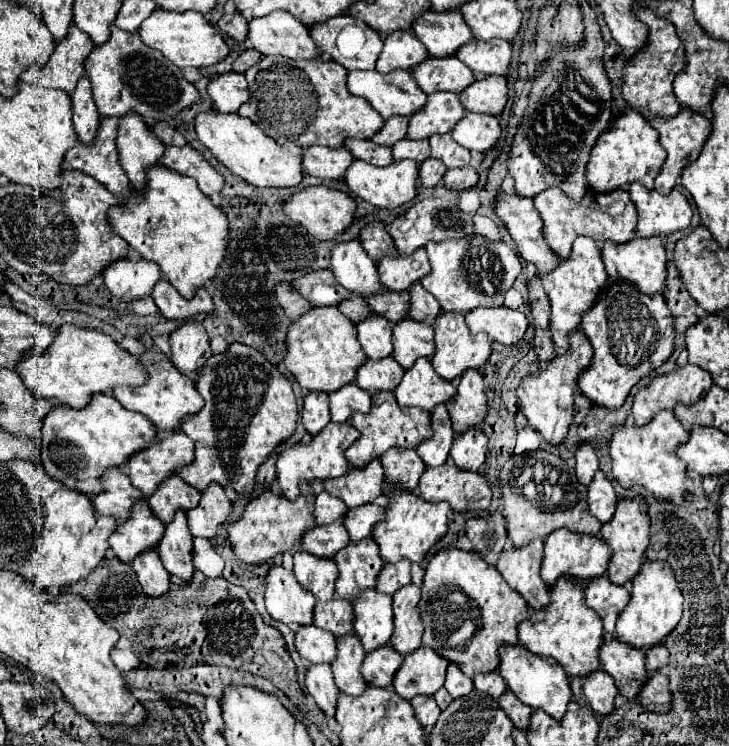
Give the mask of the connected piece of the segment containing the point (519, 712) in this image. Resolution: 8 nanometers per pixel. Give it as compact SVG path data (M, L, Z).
M510 689L504 691L504 695L498 699L500 707L506 711L506 715L512 719L514 727L518 729L526 729L528 723L530 723L530 713L532 713L532 707L522 703Z

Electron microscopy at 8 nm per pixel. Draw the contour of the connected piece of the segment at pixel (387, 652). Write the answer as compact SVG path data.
M384 645L384 647L378 647L370 653L366 653L360 671L370 685L388 687L402 661L404 661L404 657L396 649L392 649L390 645Z

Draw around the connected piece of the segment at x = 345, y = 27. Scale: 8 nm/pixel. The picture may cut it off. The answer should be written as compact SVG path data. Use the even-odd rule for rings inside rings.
M344 15L332 17L326 23L316 23L310 29L310 37L316 41L316 47L348 71L354 69L374 69L376 59L382 51L382 37L376 29L368 27L366 23L360 23L358 19L346 19Z

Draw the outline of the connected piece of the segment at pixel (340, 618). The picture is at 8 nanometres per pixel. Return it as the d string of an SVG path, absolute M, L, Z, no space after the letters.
M334 597L328 603L316 603L314 625L332 631L336 637L352 633L352 603L342 597Z

